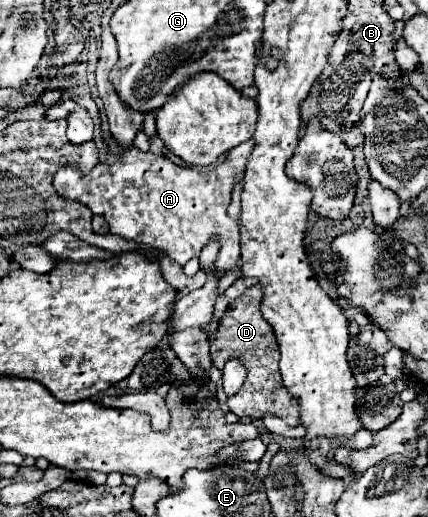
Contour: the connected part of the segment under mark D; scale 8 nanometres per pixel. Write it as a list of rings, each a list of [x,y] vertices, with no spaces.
[[[261,285],[249,287],[241,297],[229,303],[225,315],[219,321],[215,333],[211,333],[211,359],[215,367],[223,367],[229,359],[239,359],[247,367],[247,379],[241,391],[227,399],[231,411],[239,417],[261,419],[267,413],[281,417],[289,427],[299,425],[299,405],[297,399],[291,397],[287,387],[281,381],[279,373],[279,349],[277,339],[273,337],[273,327],[263,319],[261,313]]]

